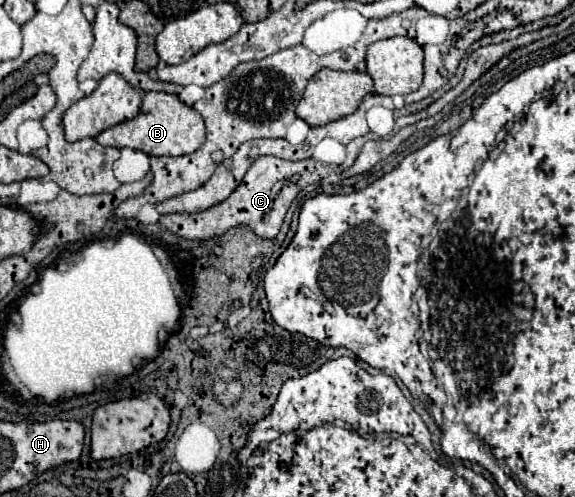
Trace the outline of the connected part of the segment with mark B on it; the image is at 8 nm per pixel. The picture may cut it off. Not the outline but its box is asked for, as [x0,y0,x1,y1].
[96,92,206,156]

